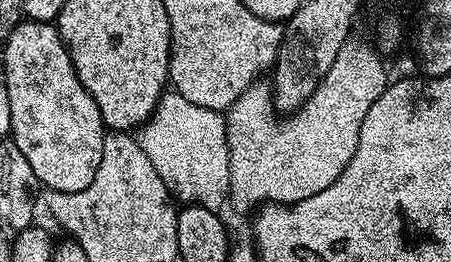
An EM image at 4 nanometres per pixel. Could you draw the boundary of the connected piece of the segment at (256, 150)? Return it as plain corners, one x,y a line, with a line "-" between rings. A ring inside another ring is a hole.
356,38
346,42
331,69
327,69
327,77
319,81
316,95
292,112
286,123
277,123
279,115
273,106
273,91
265,81
248,87
229,106
224,117
230,151
228,202
231,207
252,212
258,205
267,203
307,201
307,197
323,193
347,169
347,161
355,157
355,145
359,145
359,129
363,129
367,109
379,101
391,82
381,60
384,58
370,44
369,47

